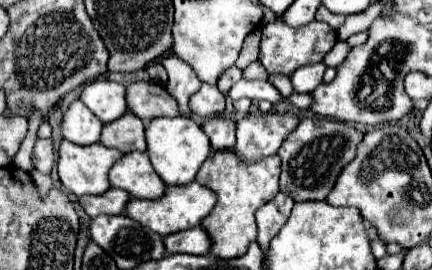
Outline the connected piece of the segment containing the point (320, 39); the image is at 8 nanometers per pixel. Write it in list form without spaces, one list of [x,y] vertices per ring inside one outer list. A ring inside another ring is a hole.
[[[281,16],[277,18],[277,22],[265,26],[261,30],[261,54],[259,54],[259,62],[265,66],[265,70],[271,72],[281,72],[281,74],[291,74],[293,70],[297,70],[299,66],[305,64],[315,64],[321,62],[323,56],[333,48],[333,44],[337,42],[337,34],[335,30],[325,24],[325,22],[309,22],[301,28],[289,28],[287,24],[281,22]]]

